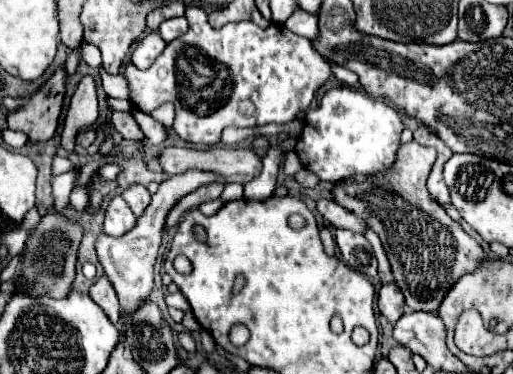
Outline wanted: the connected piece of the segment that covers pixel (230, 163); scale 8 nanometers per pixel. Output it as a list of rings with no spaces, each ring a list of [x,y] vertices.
[[[166,147],[160,151],[158,161],[164,173],[168,175],[176,175],[186,169],[200,169],[200,171],[214,171],[220,177],[230,177],[230,175],[256,177],[262,171],[262,159],[252,149]]]

